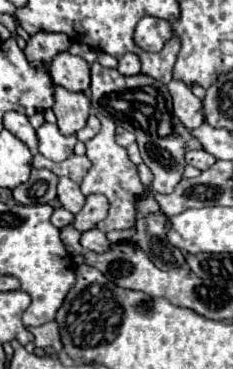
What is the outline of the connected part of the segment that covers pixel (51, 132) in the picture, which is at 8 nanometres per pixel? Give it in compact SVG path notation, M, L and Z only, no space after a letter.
M43 124L37 128L37 138L39 138L39 152L47 156L53 162L65 160L77 142L75 136L63 136L55 124Z

